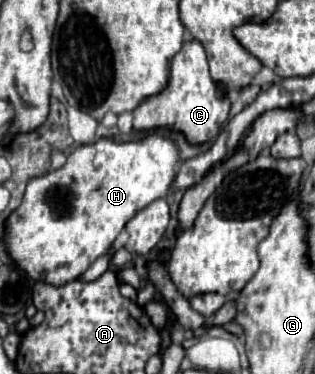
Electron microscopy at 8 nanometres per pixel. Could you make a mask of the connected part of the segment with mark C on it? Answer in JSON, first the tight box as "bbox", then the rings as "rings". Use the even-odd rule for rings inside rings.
{"bbox":[134,39,230,145],"rings":[[[192,39],[182,45],[182,49],[174,55],[170,65],[170,81],[168,87],[142,101],[140,107],[134,109],[134,129],[136,131],[150,131],[150,129],[172,129],[186,137],[188,143],[200,145],[218,137],[220,127],[226,123],[230,113],[230,101],[220,91],[220,87],[210,79],[208,59],[204,47]]]}

